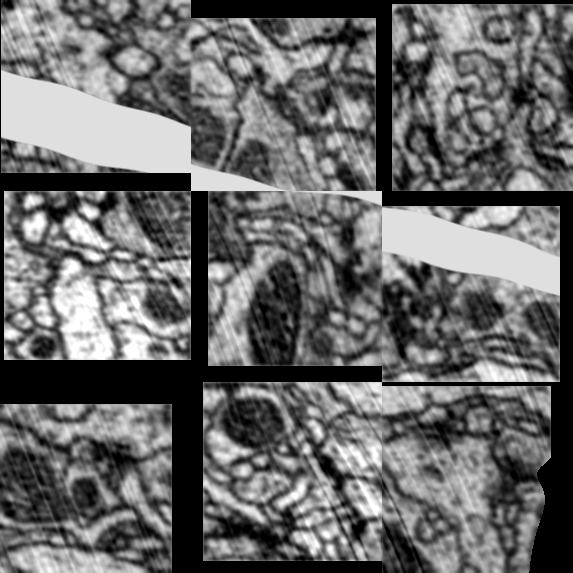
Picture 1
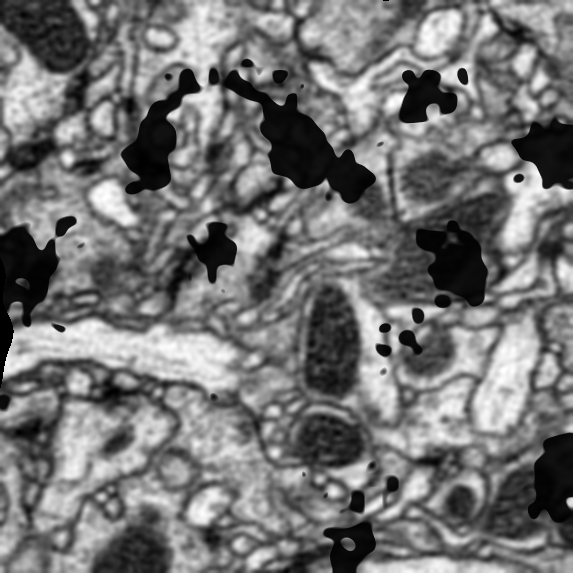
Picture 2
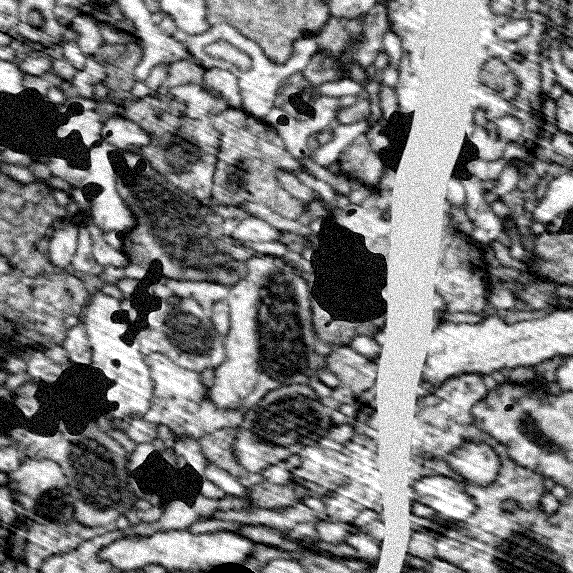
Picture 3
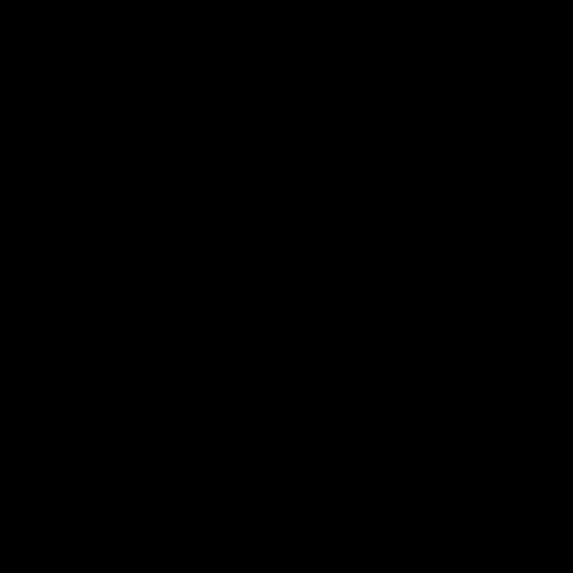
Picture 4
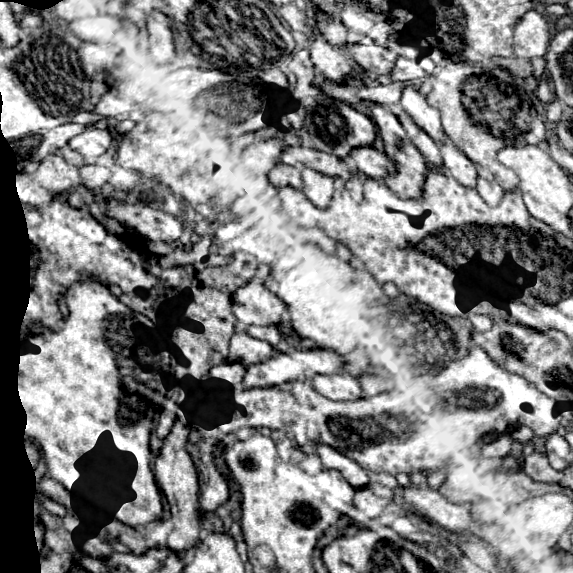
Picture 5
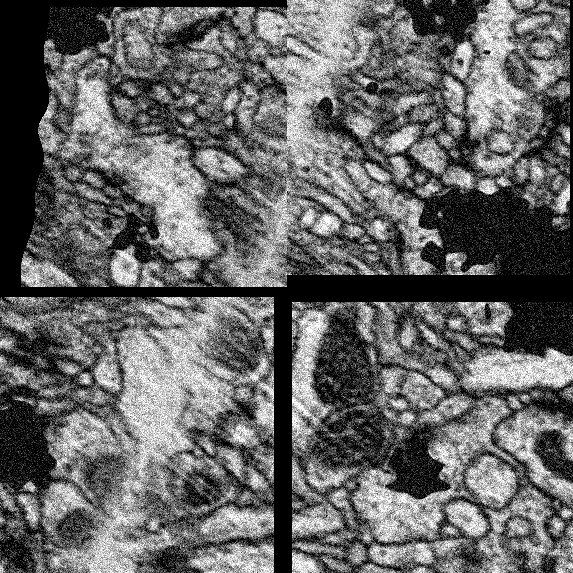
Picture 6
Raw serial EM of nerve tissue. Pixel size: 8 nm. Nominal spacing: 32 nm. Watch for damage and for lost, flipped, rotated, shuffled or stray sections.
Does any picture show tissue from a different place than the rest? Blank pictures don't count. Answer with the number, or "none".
5

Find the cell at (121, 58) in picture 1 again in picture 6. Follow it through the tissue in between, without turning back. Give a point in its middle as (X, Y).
(221, 169)

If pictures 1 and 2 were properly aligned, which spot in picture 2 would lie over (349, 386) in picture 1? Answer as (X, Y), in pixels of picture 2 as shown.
(241, 372)

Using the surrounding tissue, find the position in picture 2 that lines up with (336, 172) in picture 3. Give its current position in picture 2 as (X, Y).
(281, 190)

